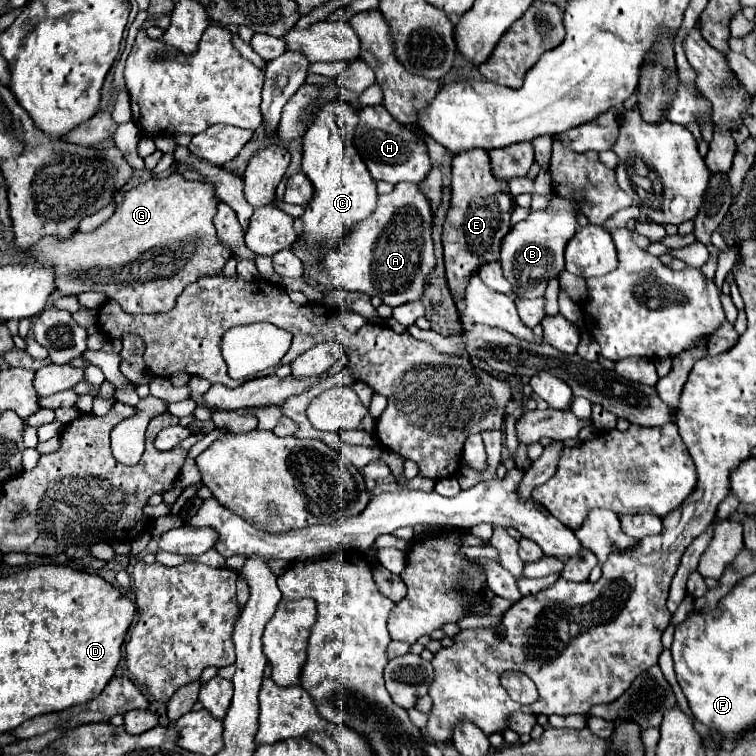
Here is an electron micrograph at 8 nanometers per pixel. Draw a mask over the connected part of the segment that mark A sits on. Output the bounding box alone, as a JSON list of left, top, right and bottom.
[292,183,434,307]

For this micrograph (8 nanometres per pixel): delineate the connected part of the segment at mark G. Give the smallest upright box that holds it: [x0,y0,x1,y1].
[32,173,232,313]

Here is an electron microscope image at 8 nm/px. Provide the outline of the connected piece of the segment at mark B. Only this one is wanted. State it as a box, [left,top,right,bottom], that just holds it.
[500,197,578,299]

